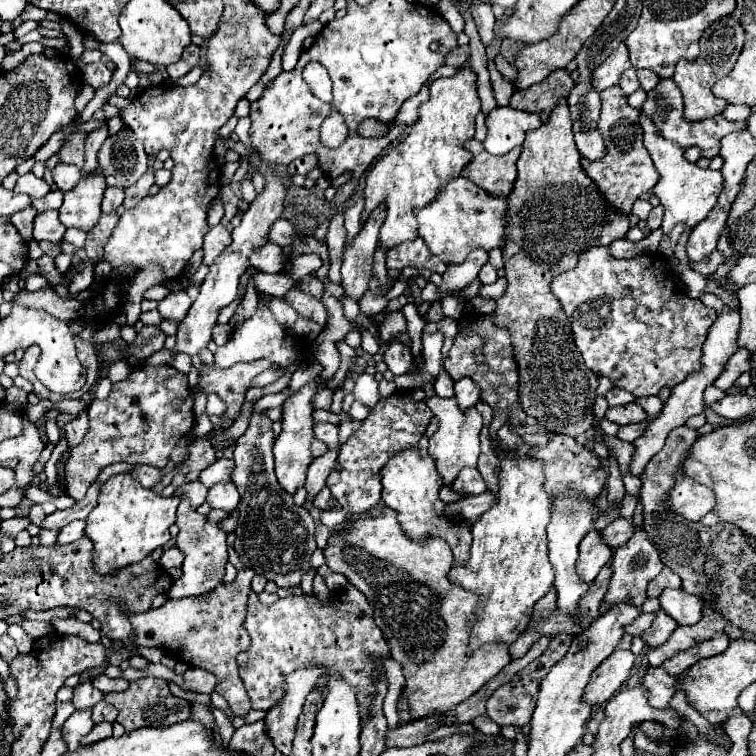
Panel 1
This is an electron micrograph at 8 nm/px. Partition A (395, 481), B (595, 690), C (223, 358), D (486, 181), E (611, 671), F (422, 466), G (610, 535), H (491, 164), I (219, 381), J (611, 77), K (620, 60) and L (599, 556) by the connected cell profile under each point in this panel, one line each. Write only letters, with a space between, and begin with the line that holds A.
A F
B E
C
D H
G
I
J K
L

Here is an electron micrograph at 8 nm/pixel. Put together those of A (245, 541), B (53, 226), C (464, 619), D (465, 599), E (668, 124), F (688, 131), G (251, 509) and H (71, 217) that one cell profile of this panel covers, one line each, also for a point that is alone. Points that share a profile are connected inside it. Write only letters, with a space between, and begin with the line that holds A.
A G
B
C D
E F
H

